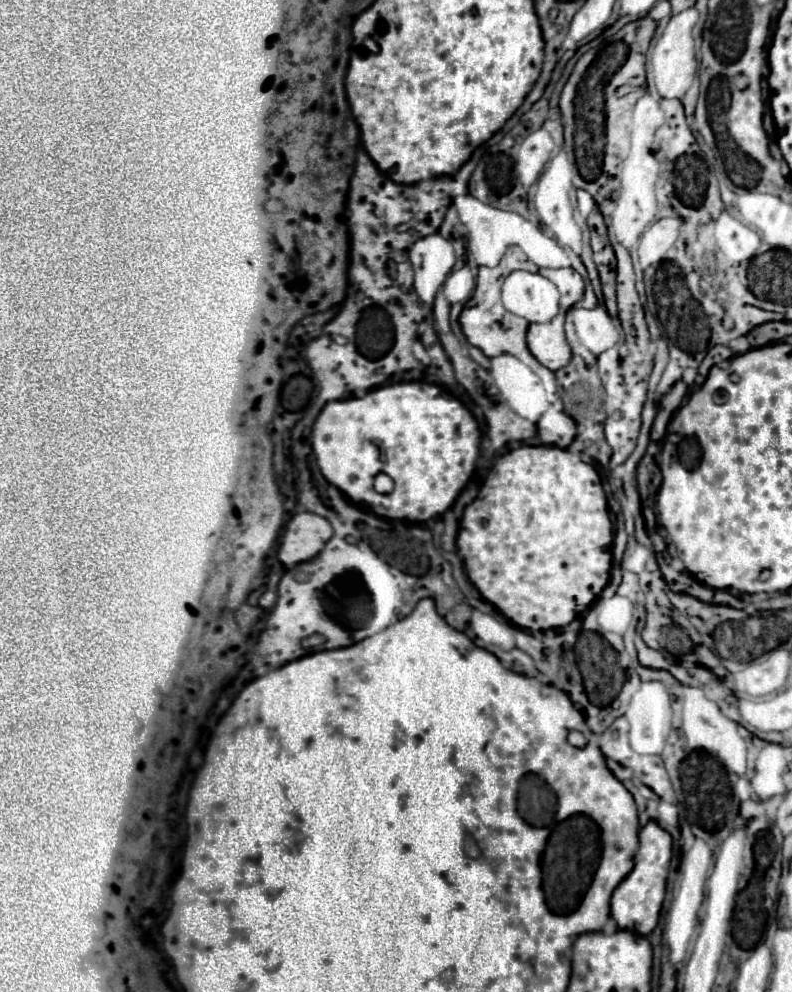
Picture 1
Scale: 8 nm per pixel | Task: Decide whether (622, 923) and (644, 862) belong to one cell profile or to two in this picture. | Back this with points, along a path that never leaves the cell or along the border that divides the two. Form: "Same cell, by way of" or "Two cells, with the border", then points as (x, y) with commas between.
Same cell, by way of (617, 902), (623, 889)

